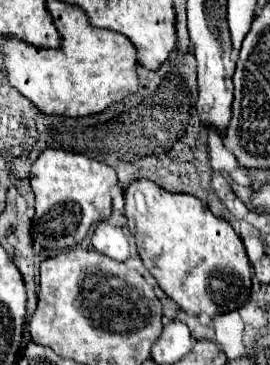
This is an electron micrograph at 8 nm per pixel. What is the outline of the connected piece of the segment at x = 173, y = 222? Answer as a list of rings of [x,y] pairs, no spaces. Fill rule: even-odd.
[[[136,179],[124,191],[124,217],[126,225],[132,233],[134,225],[134,239],[138,247],[138,255],[152,277],[156,277],[162,291],[178,303],[190,315],[206,313],[208,317],[216,317],[234,309],[240,309],[250,295],[250,279],[252,279],[252,265],[248,261],[246,249],[242,239],[236,235],[232,225],[216,215],[194,195],[188,193],[168,193],[160,185],[148,179]]]

